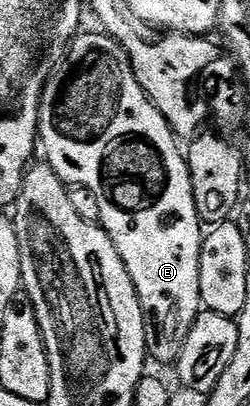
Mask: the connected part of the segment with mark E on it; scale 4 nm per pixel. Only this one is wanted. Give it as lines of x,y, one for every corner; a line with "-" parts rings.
105,33
98,35
79,34
69,42
65,48
66,57
64,71
51,70
46,76
46,84
42,90
42,103
38,106
38,138
40,140
41,150
46,150
44,155
45,162
49,163
50,168
62,178
63,183
71,188
83,187
84,190
90,191
94,198
94,203
98,206
97,218
100,220
100,226
108,233
112,245
116,245
116,253
120,253
120,261
128,269
128,277
132,277
132,285
138,294
140,309
144,313
144,325
146,326
146,353
151,360
160,362
163,365
177,364
180,357
180,349
196,321
196,317
203,310
202,294
200,293
200,253
202,252
202,240
204,238
204,224
198,218
196,201
192,193
192,181
190,180
190,167
186,163
186,157
183,148
178,148
180,143
179,136
168,125
168,121
152,105
152,101
144,93
144,89
136,81
134,70
126,58
125,51
119,48
116,40
110,38

